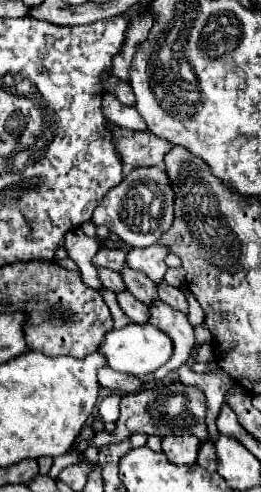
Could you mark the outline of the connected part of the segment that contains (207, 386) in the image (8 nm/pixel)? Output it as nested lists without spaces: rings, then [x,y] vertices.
[[[186,362],[177,370],[179,381],[184,385],[197,385],[199,391],[205,393],[207,409],[221,409],[225,401],[225,393],[235,385],[233,377],[225,371],[211,371],[211,373],[195,373]]]

